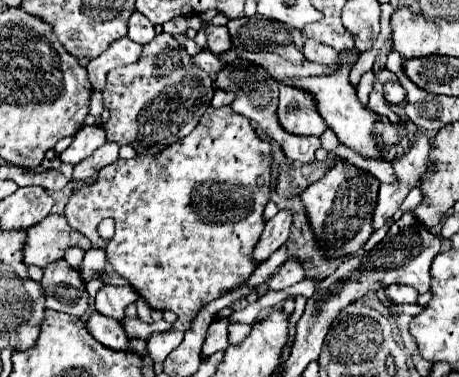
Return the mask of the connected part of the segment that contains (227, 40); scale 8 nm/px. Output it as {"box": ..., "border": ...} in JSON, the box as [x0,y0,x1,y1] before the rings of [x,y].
{"box":[205,25,231,55],"border":[[[209,25],[205,29],[205,33],[207,33],[207,47],[211,49],[211,53],[221,55],[221,53],[225,53],[225,51],[231,49],[231,37],[229,37],[227,27]]]}

